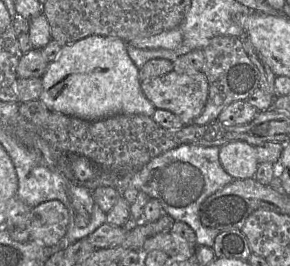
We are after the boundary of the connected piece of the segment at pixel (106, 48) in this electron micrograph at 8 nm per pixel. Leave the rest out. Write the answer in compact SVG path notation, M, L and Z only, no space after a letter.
M90 35L62 46L41 80L39 101L53 111L83 120L97 121L118 114L151 117L156 110L141 90L139 68L128 55L127 43L118 37Z

